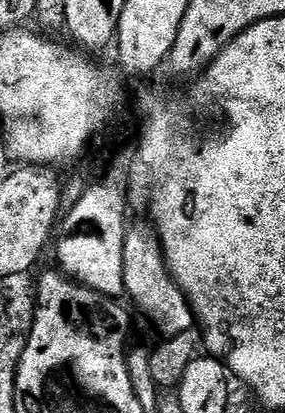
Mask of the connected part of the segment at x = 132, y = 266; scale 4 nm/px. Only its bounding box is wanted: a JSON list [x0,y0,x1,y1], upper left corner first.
[124,231,193,339]

